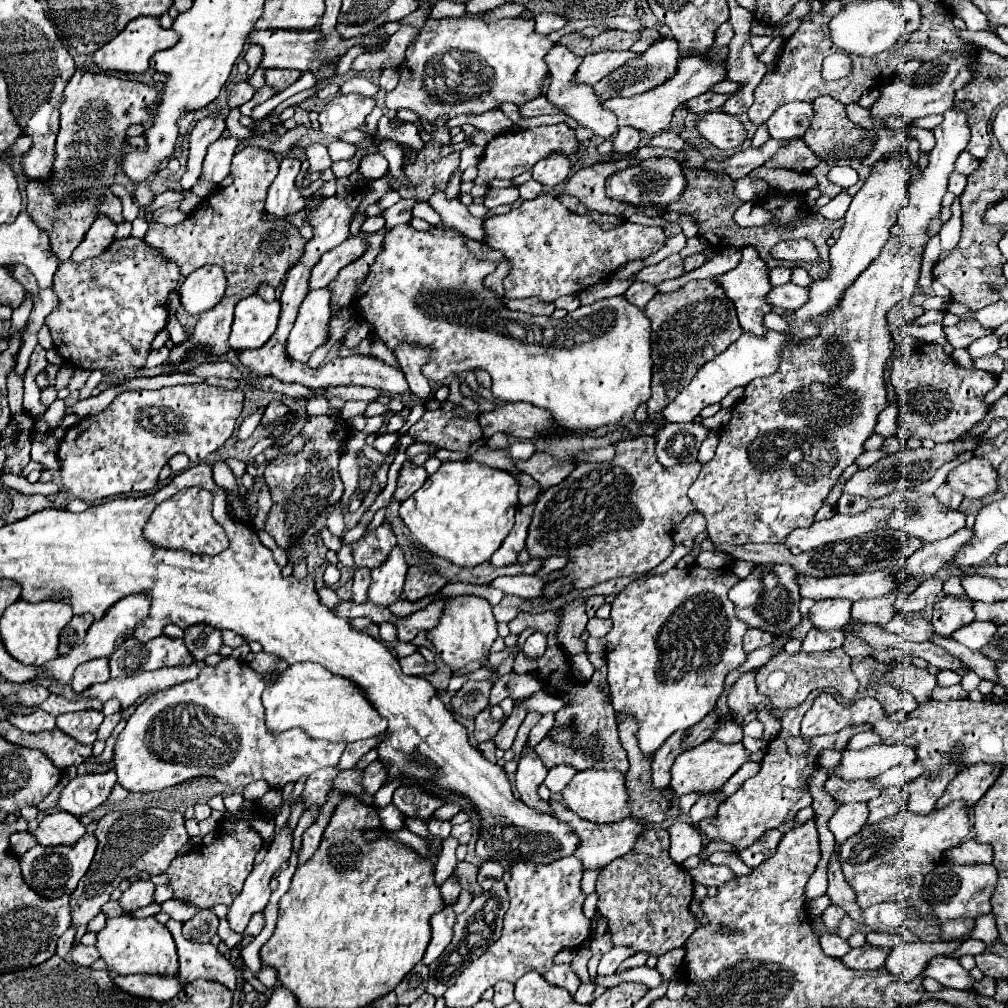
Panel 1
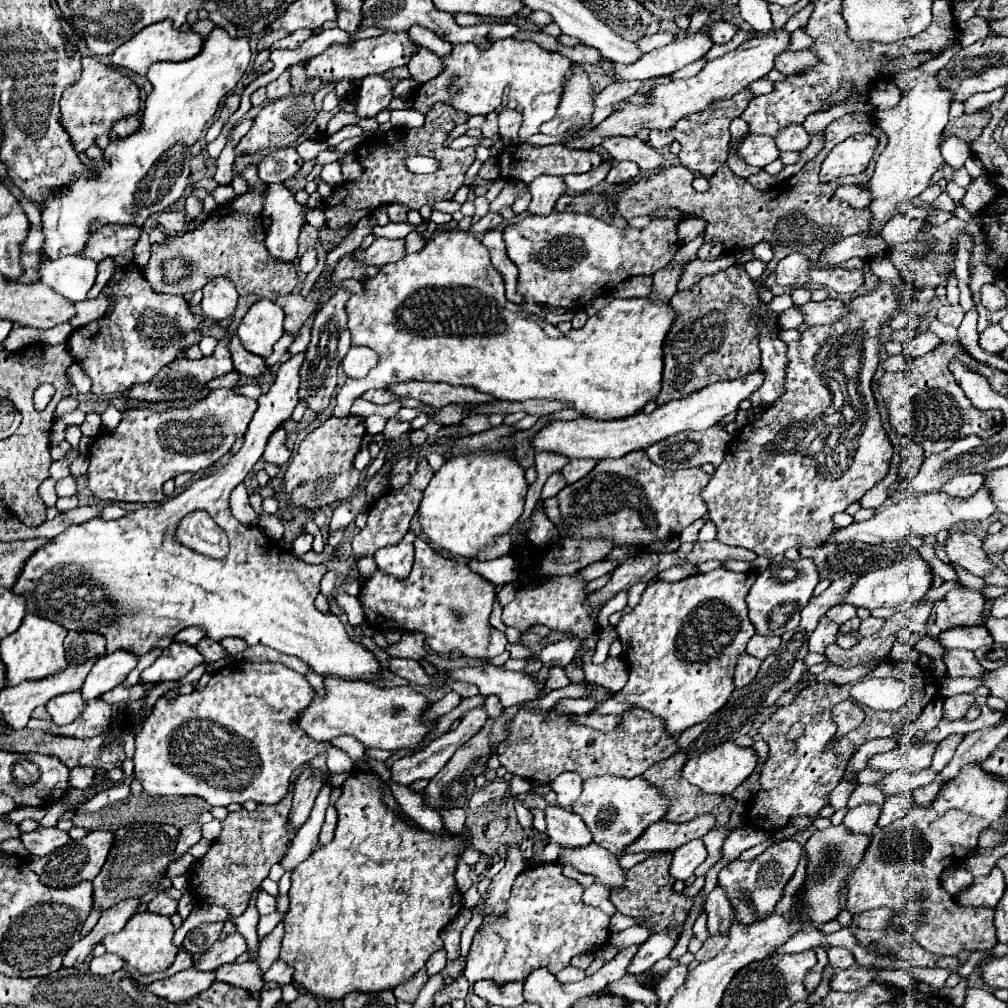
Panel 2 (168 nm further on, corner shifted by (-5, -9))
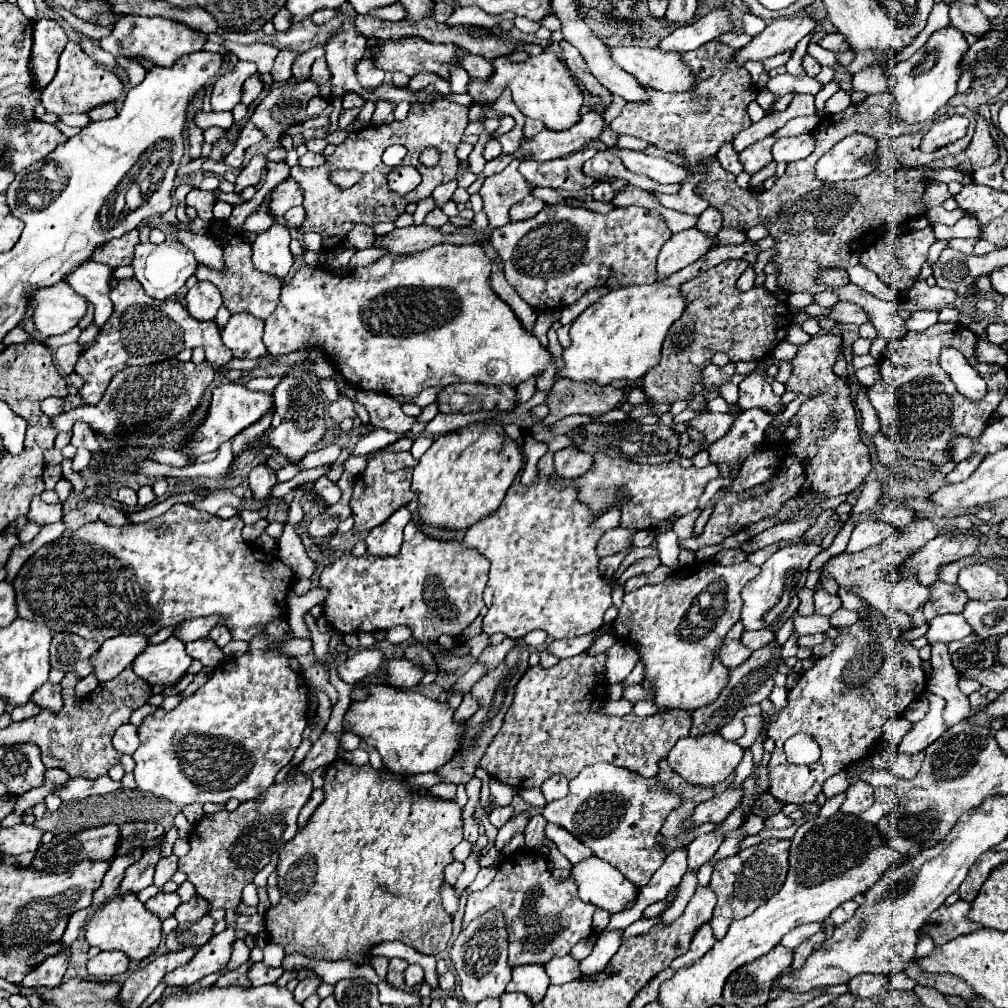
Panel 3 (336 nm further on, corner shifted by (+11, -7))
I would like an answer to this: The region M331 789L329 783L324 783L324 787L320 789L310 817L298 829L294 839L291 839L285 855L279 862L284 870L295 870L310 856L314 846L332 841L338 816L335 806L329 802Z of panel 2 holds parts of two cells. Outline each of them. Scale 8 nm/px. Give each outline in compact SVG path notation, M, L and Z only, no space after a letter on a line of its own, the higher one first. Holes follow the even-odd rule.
M324 783L324 787L320 789L311 810L310 817L308 817L306 823L298 829L294 839L291 839L285 855L279 862L284 870L295 870L303 860L306 860L306 858L310 856L313 847L319 845L319 833L325 819L325 812L330 804L331 789L329 783Z
M329 804L328 809L325 812L325 819L321 825L319 833L319 845L325 845L332 841L337 825L337 820L338 816L336 808L332 804Z

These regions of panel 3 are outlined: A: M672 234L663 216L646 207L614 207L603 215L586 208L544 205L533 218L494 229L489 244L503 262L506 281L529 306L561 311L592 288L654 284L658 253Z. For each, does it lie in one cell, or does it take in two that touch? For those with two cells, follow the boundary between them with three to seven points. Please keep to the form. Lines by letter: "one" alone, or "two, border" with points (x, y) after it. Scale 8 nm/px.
A: one

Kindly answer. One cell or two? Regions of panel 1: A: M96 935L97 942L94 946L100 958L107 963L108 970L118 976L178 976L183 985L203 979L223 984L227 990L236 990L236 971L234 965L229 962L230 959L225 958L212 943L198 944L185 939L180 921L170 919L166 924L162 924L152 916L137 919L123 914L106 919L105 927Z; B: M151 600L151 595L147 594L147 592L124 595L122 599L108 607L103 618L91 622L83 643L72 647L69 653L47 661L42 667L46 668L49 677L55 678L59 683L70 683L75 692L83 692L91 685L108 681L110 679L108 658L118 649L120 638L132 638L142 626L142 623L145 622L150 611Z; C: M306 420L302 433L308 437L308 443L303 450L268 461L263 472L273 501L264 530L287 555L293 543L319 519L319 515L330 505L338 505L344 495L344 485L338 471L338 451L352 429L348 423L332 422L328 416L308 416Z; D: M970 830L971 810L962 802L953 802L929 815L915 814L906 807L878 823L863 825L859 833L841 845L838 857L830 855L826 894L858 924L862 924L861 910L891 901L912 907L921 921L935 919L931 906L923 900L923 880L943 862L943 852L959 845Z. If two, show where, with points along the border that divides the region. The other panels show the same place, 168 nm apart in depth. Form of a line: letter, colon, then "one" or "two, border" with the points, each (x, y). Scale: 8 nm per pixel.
A: two, border (166, 924), (165, 926), (170, 932), (177, 952), (178, 975)
B: two, border (107, 658), (93, 658), (79, 664), (74, 669), (70, 682)
C: one
D: two, border (838, 857), (844, 880), (851, 888), (857, 904), (862, 909)

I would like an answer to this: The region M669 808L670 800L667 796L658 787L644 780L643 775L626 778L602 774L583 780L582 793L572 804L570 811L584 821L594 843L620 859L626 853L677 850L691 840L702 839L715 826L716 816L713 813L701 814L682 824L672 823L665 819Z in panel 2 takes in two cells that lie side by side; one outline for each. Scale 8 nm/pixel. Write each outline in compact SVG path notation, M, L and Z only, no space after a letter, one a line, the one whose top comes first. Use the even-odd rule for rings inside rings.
M602 774L583 780L582 793L572 804L570 811L584 821L584 825L593 836L594 843L620 859L627 853L632 843L644 835L651 824L665 820L669 808L670 800L667 796L663 795L658 787L644 780L643 775L626 778Z
M713 813L701 814L682 824L672 823L668 819L660 820L651 824L644 835L632 843L627 854L677 850L691 840L702 839L713 830L715 822L716 816Z

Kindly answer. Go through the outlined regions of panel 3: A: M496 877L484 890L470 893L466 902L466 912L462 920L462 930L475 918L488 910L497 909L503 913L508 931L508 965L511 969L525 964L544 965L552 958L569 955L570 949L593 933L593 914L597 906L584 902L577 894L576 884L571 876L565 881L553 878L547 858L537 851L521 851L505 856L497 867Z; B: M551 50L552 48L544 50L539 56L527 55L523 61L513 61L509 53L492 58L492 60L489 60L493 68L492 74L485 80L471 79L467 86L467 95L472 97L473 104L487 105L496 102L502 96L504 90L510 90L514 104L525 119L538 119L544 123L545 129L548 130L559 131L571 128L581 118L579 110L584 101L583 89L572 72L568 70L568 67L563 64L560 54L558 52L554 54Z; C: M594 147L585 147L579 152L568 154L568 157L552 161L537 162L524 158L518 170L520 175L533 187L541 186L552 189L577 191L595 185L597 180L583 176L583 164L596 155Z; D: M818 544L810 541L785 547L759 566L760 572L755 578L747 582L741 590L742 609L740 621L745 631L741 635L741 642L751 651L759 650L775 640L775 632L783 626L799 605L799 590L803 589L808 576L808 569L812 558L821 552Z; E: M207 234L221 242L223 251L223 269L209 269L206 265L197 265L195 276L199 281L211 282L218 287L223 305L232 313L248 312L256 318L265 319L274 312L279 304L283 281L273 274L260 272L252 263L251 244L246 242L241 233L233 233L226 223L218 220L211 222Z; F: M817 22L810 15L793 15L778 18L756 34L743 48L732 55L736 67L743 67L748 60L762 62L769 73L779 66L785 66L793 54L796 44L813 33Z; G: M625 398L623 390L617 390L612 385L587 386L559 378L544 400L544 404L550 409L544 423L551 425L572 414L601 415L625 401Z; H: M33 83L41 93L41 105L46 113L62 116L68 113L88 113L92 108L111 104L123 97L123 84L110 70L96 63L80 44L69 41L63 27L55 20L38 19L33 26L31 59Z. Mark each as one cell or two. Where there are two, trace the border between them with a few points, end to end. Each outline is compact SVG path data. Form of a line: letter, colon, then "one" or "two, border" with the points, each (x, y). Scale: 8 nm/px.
A: one
B: one
C: one
D: two, border (745, 631), (764, 628), (770, 629), (774, 633)
E: one
F: two, border (792, 52), (785, 51), (772, 55), (762, 62)
G: one
H: two, border (68, 40), (59, 54), (54, 76), (42, 88)

